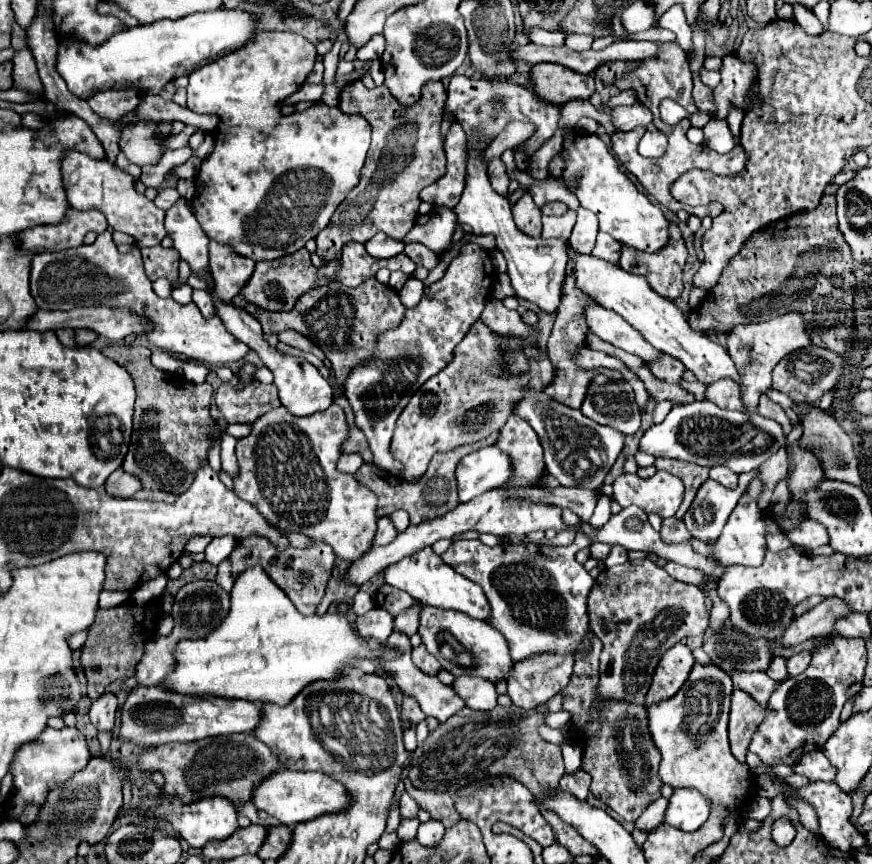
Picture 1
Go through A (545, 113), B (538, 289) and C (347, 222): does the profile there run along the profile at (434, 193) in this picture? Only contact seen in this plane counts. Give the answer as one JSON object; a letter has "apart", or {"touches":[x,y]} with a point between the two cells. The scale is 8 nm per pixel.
{"A":{"touches":[461,126]},"B":{"touches":[465,171]},"C":{"touches":[441,177]}}

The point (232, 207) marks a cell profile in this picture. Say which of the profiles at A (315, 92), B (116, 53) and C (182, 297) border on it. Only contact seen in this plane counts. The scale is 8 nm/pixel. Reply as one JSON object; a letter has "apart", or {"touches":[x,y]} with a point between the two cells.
{"A":{"touches":[296,92]},"B":{"touches":[223,55]},"C":"apart"}

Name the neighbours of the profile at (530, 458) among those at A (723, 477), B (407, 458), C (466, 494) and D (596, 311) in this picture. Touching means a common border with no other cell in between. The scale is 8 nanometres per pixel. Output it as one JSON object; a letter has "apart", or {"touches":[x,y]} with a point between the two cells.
{"A":"apart","B":{"touches":[506,421]},"C":{"touches":[510,460]},"D":"apart"}

